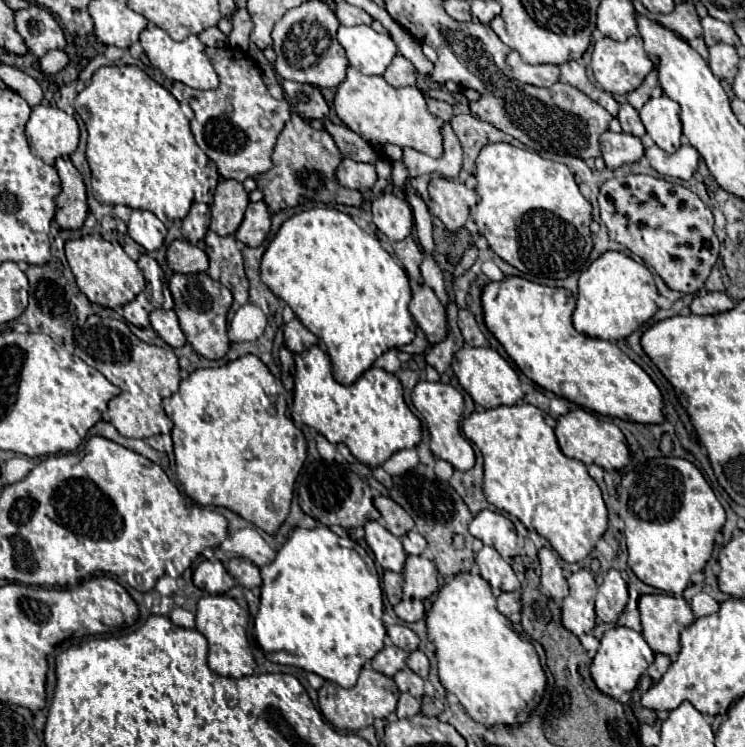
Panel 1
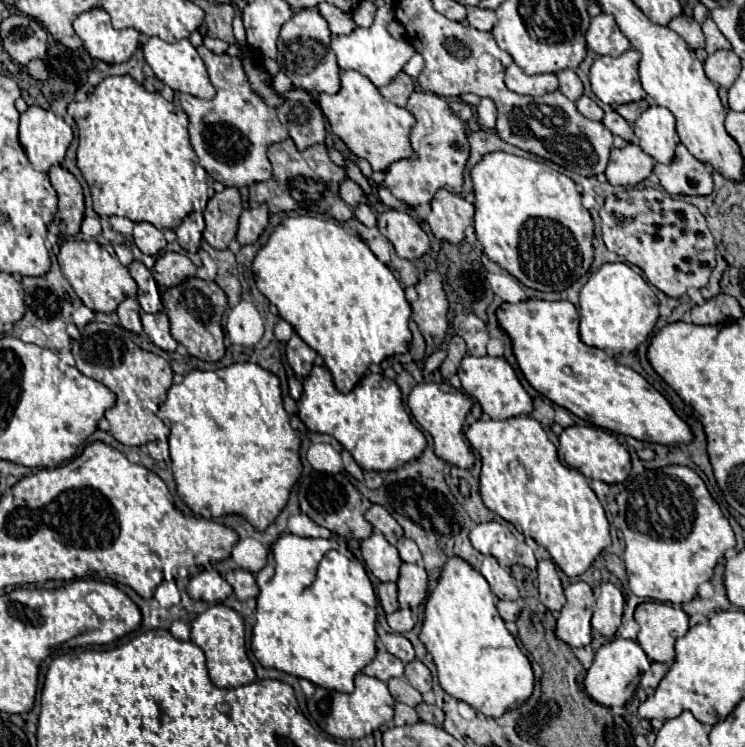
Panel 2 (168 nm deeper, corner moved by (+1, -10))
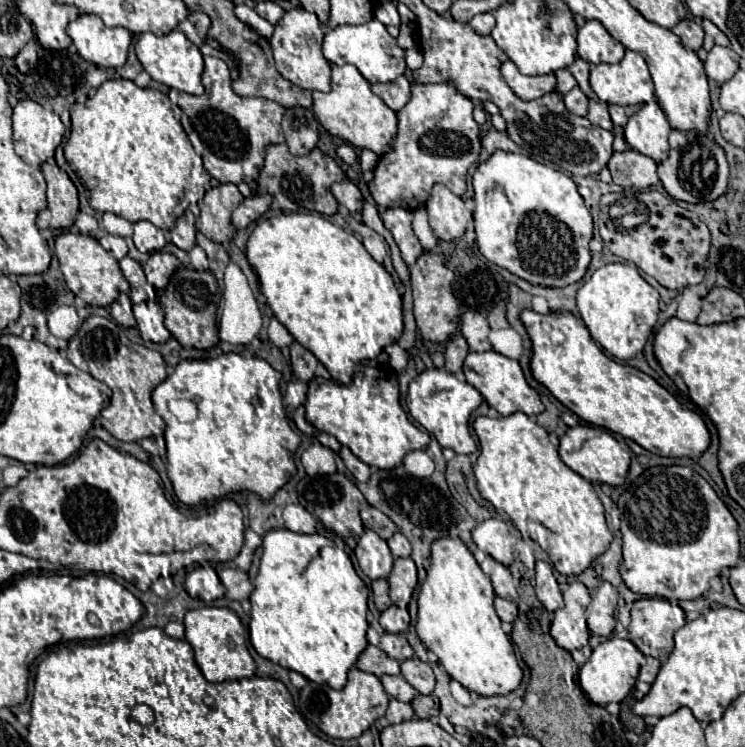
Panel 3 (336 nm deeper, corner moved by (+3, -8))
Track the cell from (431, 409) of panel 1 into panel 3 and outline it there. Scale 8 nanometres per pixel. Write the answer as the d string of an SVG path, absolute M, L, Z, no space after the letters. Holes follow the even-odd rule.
M432 368L424 370L410 382L406 406L408 412L416 422L420 422L442 448L452 448L456 454L472 454L476 452L476 442L470 434L470 416L472 412L484 402L482 394L470 386L466 380L446 372L444 368Z

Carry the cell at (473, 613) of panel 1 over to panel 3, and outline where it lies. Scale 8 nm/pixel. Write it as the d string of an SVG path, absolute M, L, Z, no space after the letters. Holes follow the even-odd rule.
M438 538L438 542L434 542L432 546L428 576L420 586L418 594L416 632L420 640L426 644L426 648L438 656L446 672L470 692L476 692L480 696L500 696L520 686L522 670L514 656L510 638L500 628L500 618L494 610L492 582L490 578L486 578L486 574L482 574L476 558L460 538Z

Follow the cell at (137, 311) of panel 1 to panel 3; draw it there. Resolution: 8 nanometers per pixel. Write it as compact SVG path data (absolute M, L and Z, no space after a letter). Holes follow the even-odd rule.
M120 294L112 306L110 306L110 314L112 318L126 326L126 328L134 328L136 326L136 320L134 320L134 314L132 314L132 302L130 302L130 296L128 294Z

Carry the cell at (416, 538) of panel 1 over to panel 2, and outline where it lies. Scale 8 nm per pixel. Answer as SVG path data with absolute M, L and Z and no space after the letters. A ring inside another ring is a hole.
M400 538L398 544L396 544L396 548L398 548L400 558L402 558L404 562L420 562L420 560L422 560L422 554L420 554L416 542L410 540L410 538Z

